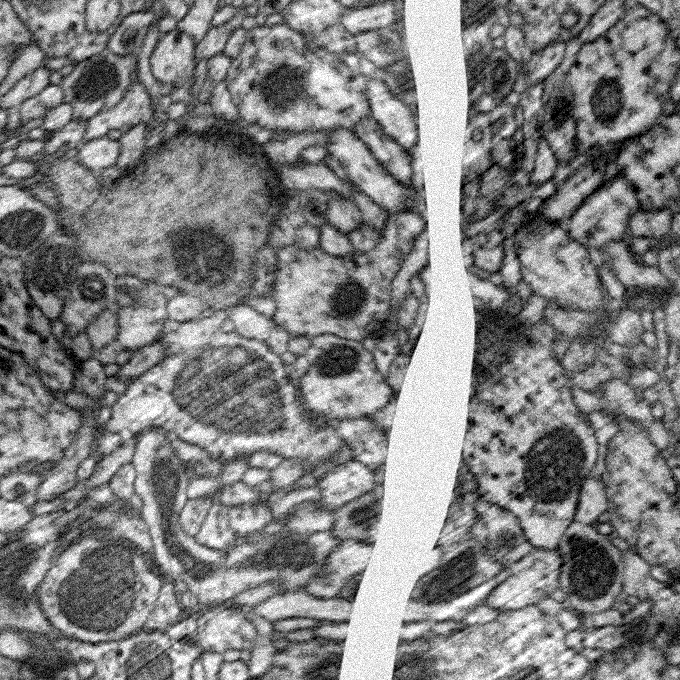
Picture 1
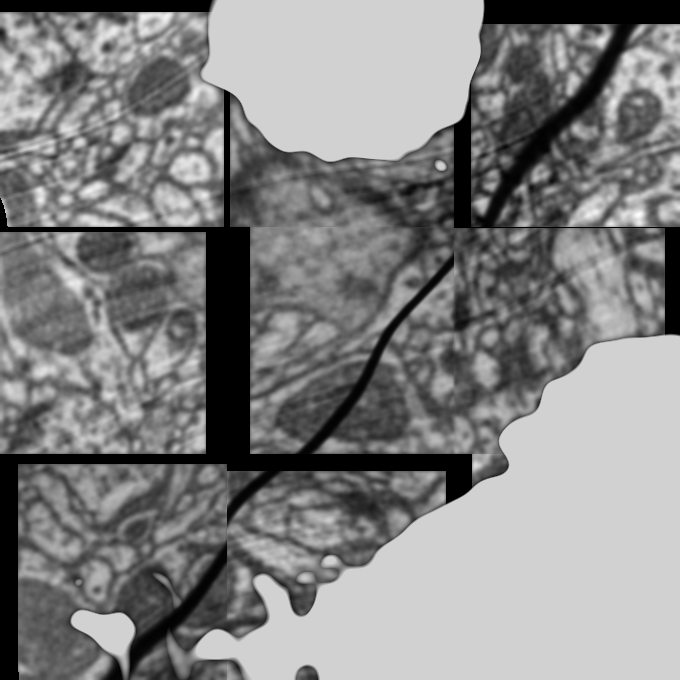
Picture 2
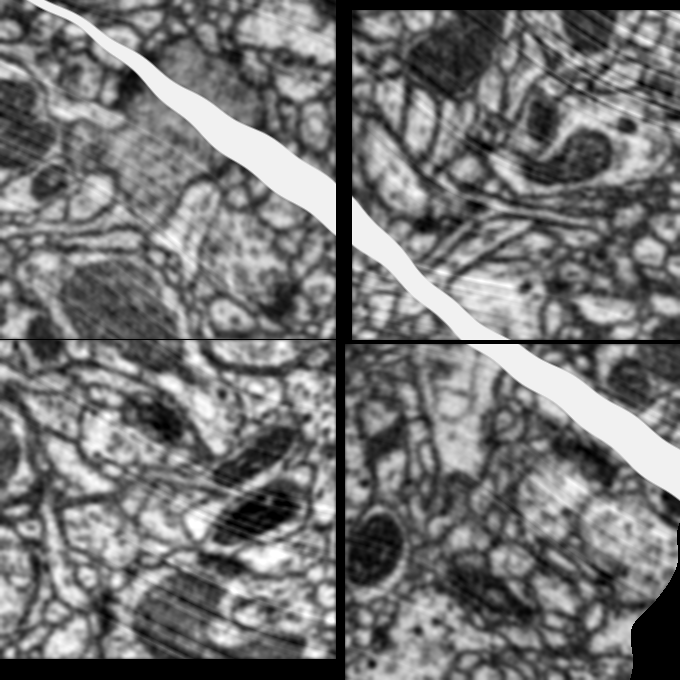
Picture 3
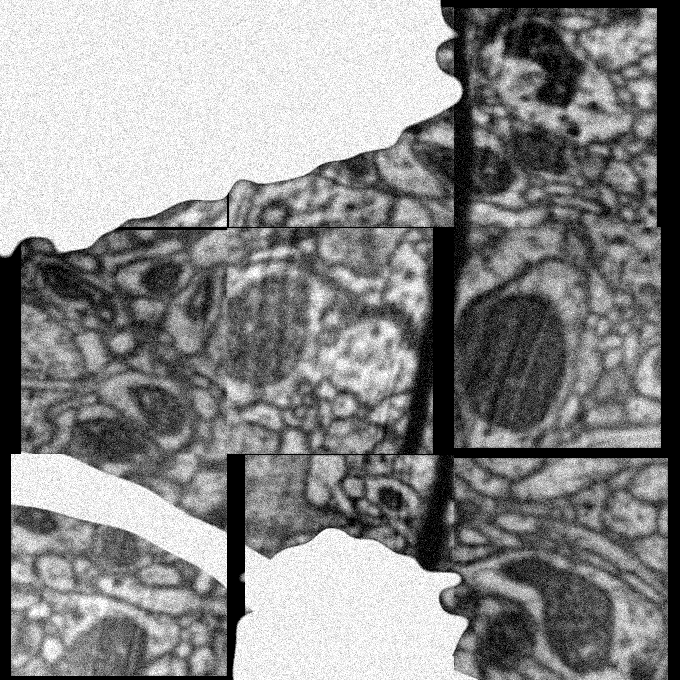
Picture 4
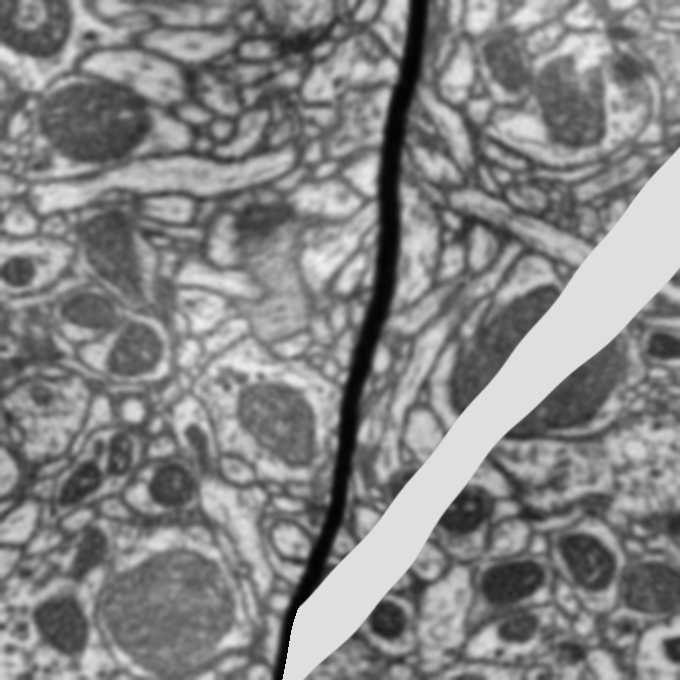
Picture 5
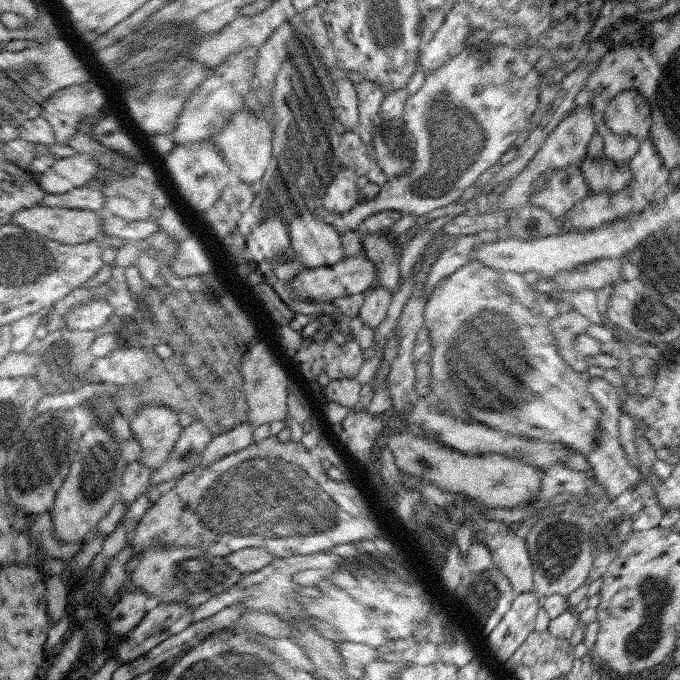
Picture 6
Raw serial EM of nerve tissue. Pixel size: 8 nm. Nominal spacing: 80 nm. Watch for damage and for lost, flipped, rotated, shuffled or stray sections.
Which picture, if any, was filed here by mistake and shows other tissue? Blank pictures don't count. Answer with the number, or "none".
none

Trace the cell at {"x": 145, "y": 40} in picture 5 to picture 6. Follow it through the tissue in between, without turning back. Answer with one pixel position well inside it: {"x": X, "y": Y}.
{"x": 71, "y": 172}

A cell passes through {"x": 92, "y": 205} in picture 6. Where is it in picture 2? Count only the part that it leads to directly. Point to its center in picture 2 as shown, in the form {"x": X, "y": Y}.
{"x": 192, "y": 33}

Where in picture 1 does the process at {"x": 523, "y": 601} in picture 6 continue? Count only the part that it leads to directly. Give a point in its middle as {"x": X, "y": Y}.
{"x": 536, "y": 577}

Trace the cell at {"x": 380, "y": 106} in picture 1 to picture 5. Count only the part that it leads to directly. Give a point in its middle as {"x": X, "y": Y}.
{"x": 438, "y": 167}

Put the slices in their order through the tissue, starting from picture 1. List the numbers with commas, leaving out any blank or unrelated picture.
1, 2, 3, 6, 4, 5

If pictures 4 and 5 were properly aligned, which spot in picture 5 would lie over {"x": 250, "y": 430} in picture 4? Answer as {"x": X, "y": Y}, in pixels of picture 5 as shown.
{"x": 265, "y": 338}

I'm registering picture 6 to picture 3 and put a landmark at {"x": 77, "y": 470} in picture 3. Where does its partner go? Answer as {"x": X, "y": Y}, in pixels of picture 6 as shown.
{"x": 364, "y": 663}

